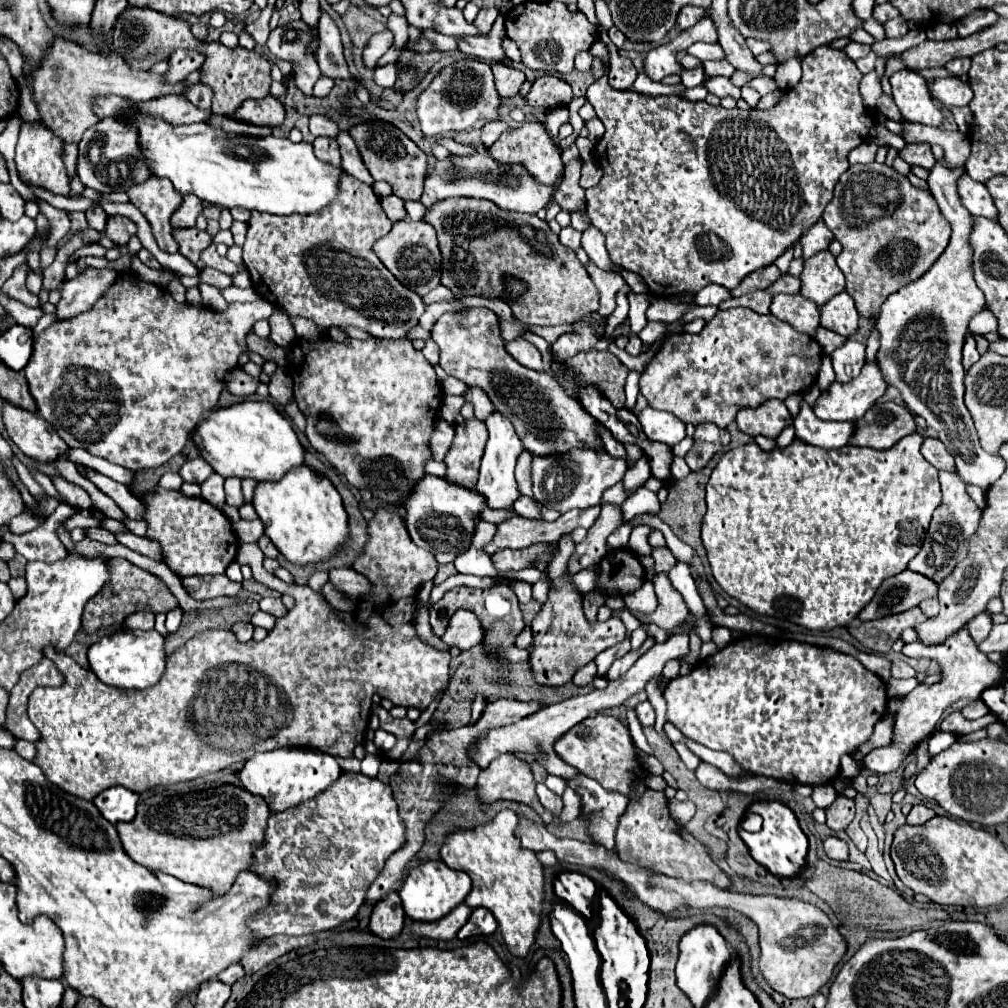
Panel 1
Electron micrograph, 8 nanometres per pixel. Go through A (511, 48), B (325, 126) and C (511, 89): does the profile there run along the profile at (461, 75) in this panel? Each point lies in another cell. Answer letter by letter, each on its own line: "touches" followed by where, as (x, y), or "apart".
A: apart
B: apart
C: touches (494, 81)

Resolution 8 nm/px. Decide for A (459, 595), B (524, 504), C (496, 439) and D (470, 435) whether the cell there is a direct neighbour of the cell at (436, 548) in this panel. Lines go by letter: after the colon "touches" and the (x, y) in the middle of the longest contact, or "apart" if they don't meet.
A: apart
B: apart
C: touches (481, 495)
D: touches (458, 484)

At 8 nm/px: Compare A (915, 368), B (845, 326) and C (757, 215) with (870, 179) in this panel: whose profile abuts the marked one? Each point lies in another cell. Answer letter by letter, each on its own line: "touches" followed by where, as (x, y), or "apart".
A: touches (933, 263)
B: touches (853, 300)
C: touches (833, 192)

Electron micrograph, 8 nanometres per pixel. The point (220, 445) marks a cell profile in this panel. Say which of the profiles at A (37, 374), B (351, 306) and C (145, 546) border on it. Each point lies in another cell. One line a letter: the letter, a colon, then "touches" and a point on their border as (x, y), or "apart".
A: touches (201, 421)
B: apart
C: apart

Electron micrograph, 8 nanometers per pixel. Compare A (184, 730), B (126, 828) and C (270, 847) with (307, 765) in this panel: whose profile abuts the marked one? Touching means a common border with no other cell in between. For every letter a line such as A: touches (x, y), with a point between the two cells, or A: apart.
A: touches (292, 747)
B: touches (258, 796)
C: touches (310, 798)

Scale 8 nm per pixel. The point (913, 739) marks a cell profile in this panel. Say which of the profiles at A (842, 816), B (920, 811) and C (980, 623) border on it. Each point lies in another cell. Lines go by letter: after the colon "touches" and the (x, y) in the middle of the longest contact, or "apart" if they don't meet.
A: apart
B: apart
C: touches (971, 635)

